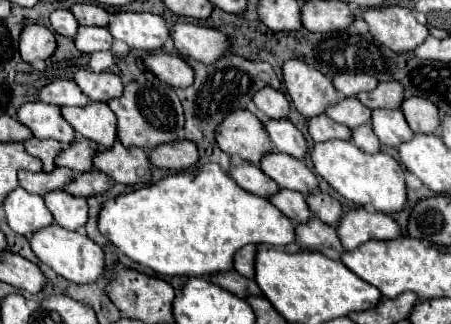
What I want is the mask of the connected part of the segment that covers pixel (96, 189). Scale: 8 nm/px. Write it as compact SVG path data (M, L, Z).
M93 170L93 172L87 172L87 174L75 176L75 180L65 186L65 192L79 196L79 198L89 198L89 196L105 194L109 188L111 188L109 178L103 172Z

